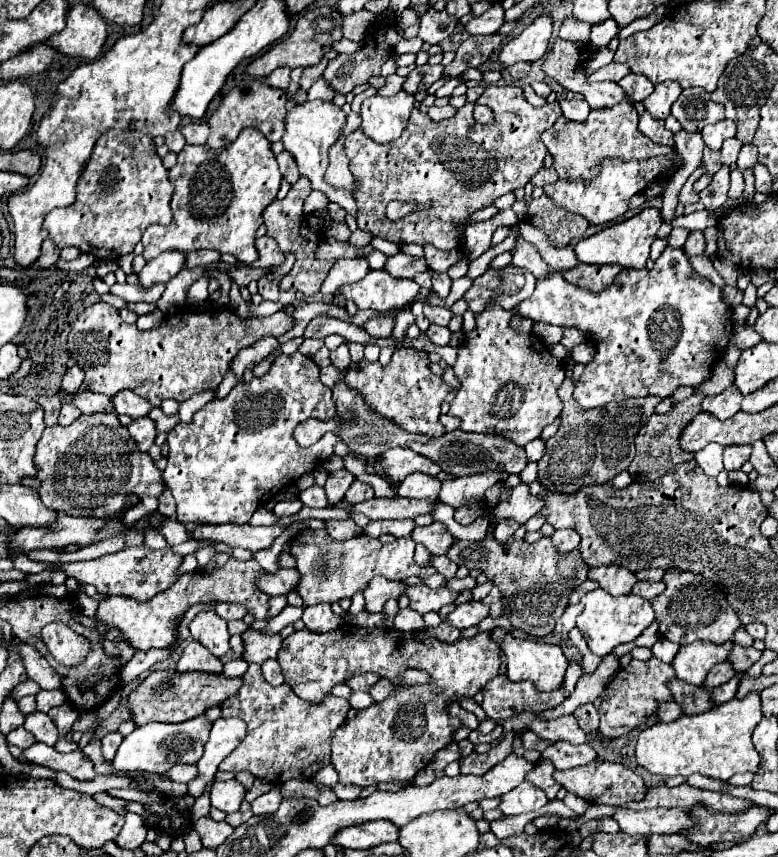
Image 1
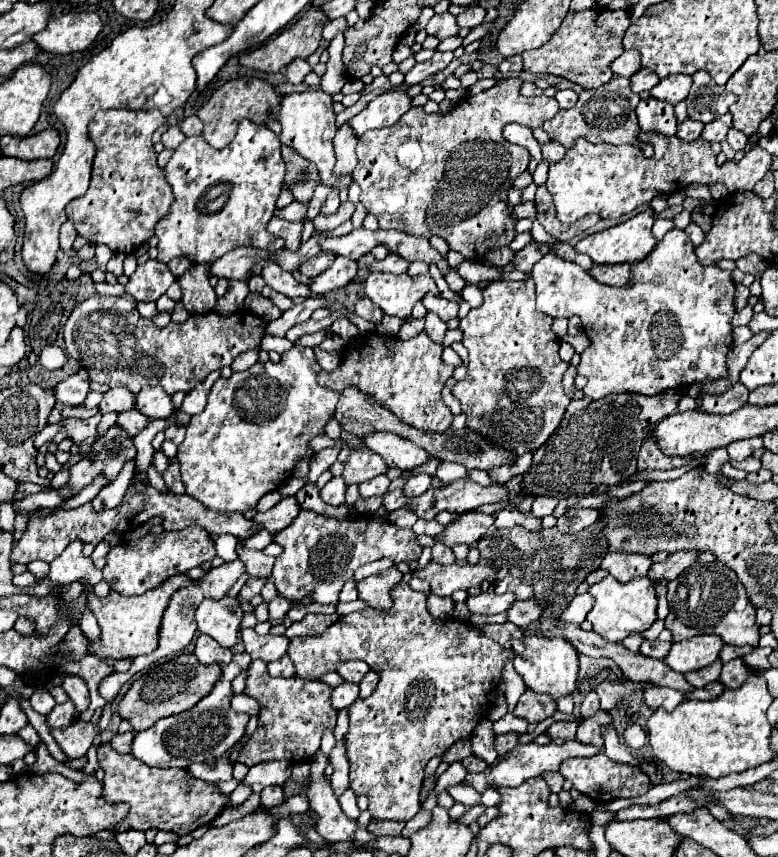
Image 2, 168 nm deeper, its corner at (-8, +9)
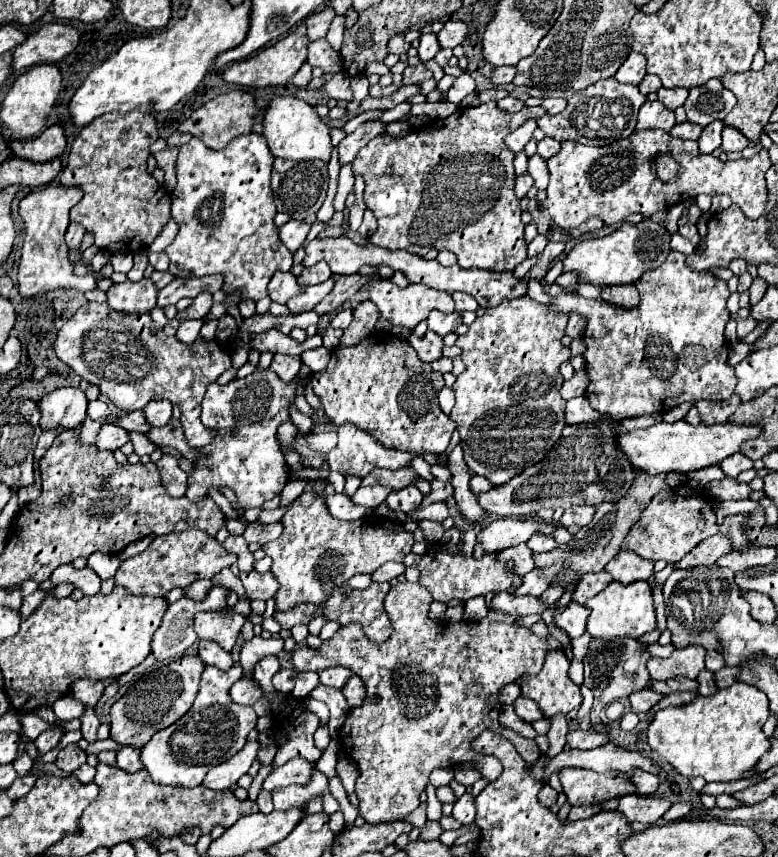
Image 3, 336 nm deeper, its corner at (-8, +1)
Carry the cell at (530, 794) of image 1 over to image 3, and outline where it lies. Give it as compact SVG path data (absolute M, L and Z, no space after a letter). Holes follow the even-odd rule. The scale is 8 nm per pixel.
M470 789L464 793L462 799L458 799L454 803L454 811L452 811L452 817L464 825L472 823L474 817L476 817L476 807L474 807L474 799L470 797Z

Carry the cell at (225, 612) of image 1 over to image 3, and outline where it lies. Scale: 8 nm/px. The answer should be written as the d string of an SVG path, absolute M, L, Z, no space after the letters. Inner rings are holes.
M256 571L240 573L240 579L246 589L248 599L264 599L266 601L266 599L274 597L280 587L276 577L270 571L268 573L256 573Z

